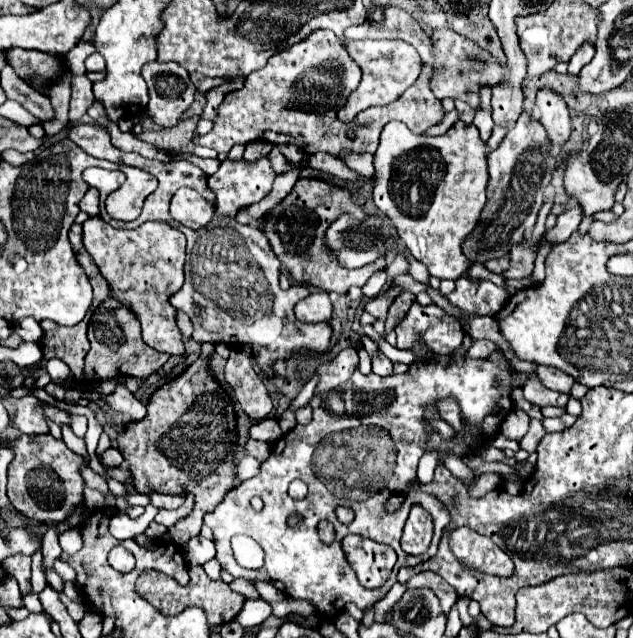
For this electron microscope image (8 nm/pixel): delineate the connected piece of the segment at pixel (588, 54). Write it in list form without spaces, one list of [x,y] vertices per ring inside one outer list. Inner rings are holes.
[[[585,42],[585,44],[571,56],[571,60],[569,60],[569,74],[577,76],[579,70],[593,58],[593,54],[595,54],[595,46],[593,46],[591,42]]]

